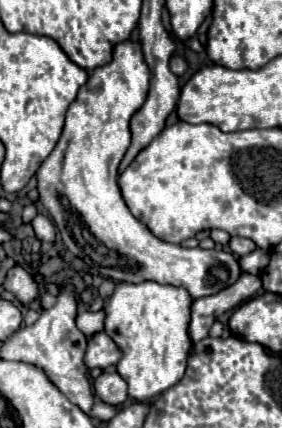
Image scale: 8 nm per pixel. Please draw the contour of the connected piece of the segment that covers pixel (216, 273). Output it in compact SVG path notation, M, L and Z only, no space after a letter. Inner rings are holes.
M124 40L114 46L112 60L96 70L92 70L88 82L78 90L76 100L70 104L66 112L66 124L62 130L62 136L56 144L56 148L50 152L50 156L42 162L38 170L38 194L42 204L52 214L62 240L66 248L84 260L92 270L96 270L100 276L110 278L114 282L128 282L128 284L140 284L140 282L158 282L158 284L170 284L170 286L182 286L188 290L192 298L202 298L216 294L230 284L234 284L242 270L238 266L238 260L230 252L218 252L218 250L202 250L202 248L184 248L180 244L170 244L164 240L158 240L146 224L136 220L132 212L128 210L126 202L122 200L120 188L118 188L118 166L130 146L130 118L132 114L144 104L148 96L150 86L150 68L144 60L140 42Z

